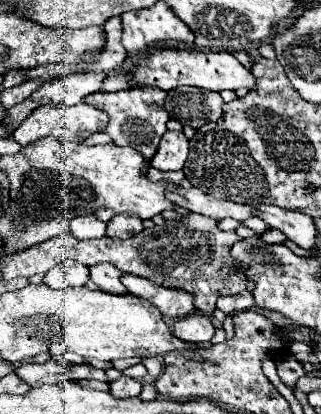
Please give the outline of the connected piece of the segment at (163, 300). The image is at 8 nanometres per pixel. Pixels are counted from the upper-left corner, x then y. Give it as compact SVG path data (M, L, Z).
M123 275L121 283L135 297L141 297L143 301L155 305L165 317L177 319L195 313L195 305L193 305L195 297L191 293L185 293L183 289L167 289L151 283L149 279L141 279L137 275Z

